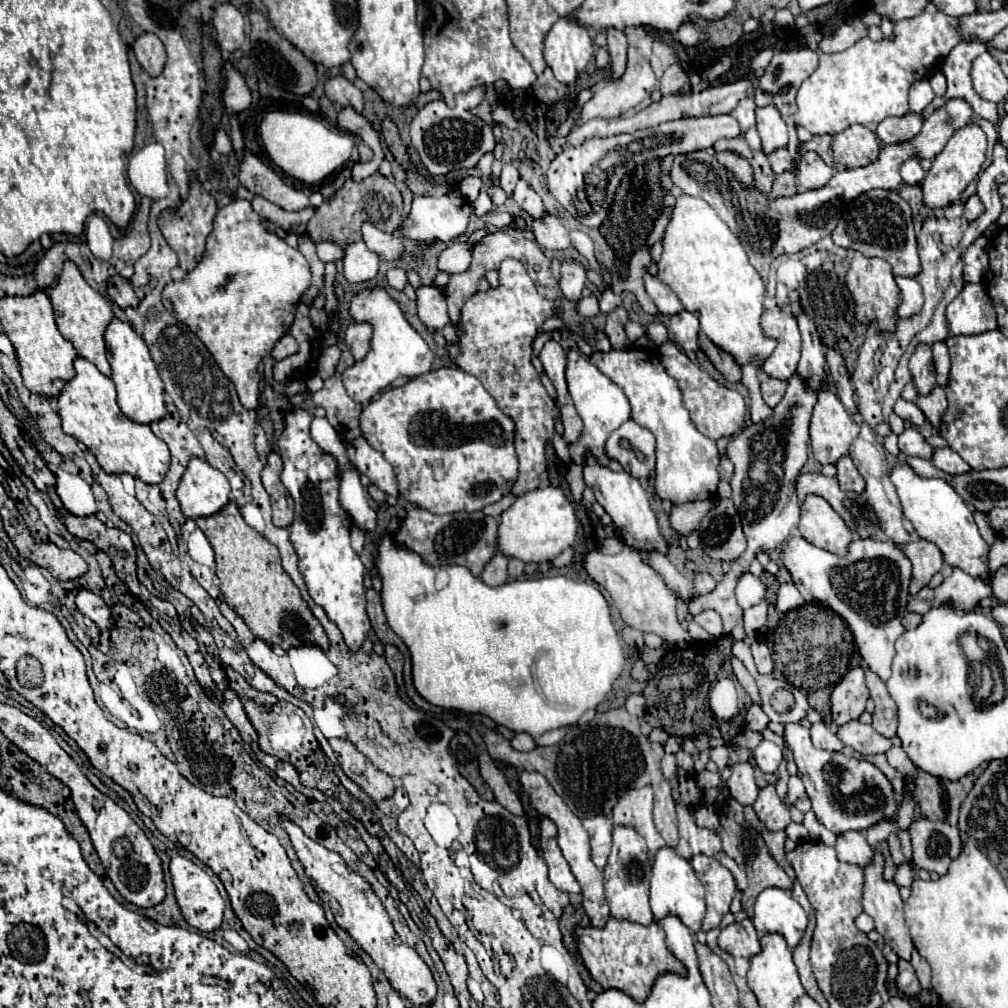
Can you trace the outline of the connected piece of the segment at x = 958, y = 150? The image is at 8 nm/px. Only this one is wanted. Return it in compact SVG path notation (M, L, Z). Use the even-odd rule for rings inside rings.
M969 123L969 125L961 127L959 131L955 131L953 137L947 141L945 149L933 159L931 171L921 181L925 205L945 207L945 205L951 205L953 201L959 201L965 187L977 179L977 175L985 163L985 157L987 157L987 137L977 123Z

